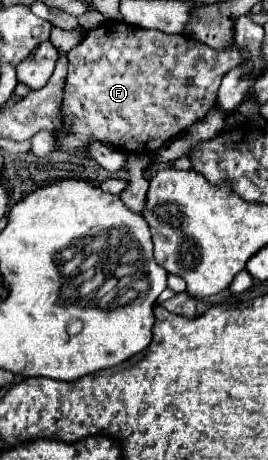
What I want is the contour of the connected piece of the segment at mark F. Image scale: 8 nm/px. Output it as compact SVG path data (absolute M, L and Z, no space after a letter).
M104 21L104 25L90 29L80 45L68 51L68 77L62 99L64 127L56 137L56 151L64 151L76 157L84 157L82 145L88 141L100 141L118 147L120 151L156 151L168 139L204 119L216 103L216 93L222 77L238 67L242 57L236 47L226 51L214 51L208 45L184 37L132 27L126 23Z

